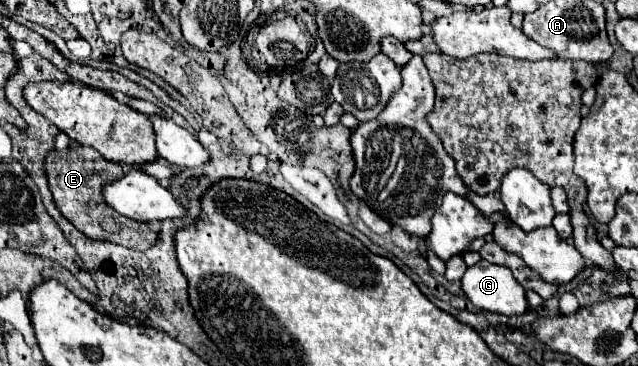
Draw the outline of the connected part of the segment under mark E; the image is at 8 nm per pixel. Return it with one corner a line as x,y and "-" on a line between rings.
79,145
67,147
63,151
51,151
45,167
49,187
53,191
53,199
59,211
87,237
119,243
135,251
147,251
151,245
155,245
155,241
159,241
159,227
151,227
149,223
137,223
129,217
115,213
115,209
103,205
103,185
107,185
107,181
115,181
115,177
123,177
125,173
119,163
111,163
105,157
101,157
95,149

